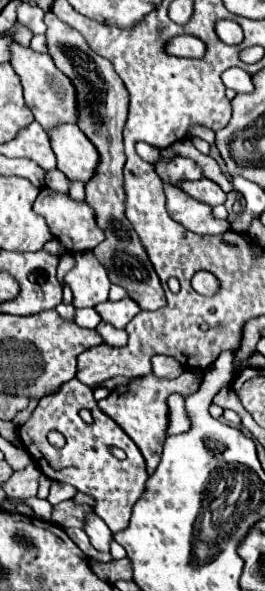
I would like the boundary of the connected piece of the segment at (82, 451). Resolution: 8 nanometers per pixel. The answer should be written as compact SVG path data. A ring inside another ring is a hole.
M72 379L64 383L56 395L40 399L30 419L20 427L20 437L32 461L38 461L36 465L48 479L70 483L78 491L88 493L96 499L94 513L104 519L112 533L120 533L124 531L124 527L128 527L132 505L140 499L148 481L146 463L142 453L134 447L132 439L112 419L108 419L104 411L100 411L90 387L86 387L78 379ZM80 409L88 409L92 413L90 425L80 419ZM50 431L60 431L64 435L66 447L62 451L54 451L54 447L48 443L46 435ZM110 447L120 447L128 457L124 461L116 459L110 453Z

